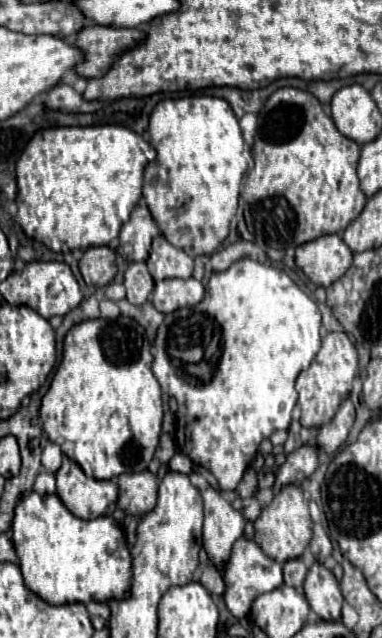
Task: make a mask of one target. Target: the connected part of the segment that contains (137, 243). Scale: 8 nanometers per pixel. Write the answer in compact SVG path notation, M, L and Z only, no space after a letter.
M141 200L137 208L131 212L131 218L123 224L119 240L131 242L133 248L118 248L118 252L124 255L126 260L145 260L147 252L151 248L151 240L159 236L159 228L147 208L147 204Z

